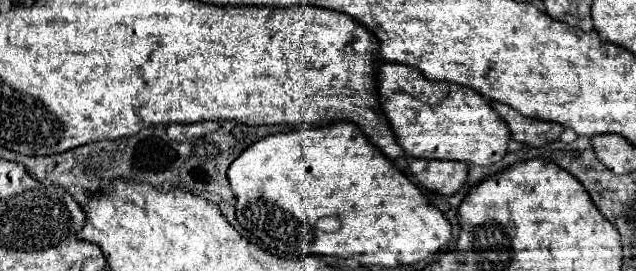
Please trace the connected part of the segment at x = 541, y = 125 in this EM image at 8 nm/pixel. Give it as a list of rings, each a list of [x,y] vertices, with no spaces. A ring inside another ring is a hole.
[[[492,103],[492,109],[508,123],[508,127],[512,131],[512,139],[526,143],[530,147],[542,147],[542,145],[558,139],[560,133],[564,131],[564,127],[558,123],[524,117],[518,111],[514,111],[512,107],[502,105],[502,103]]]

